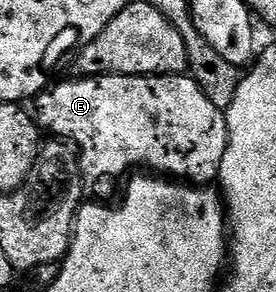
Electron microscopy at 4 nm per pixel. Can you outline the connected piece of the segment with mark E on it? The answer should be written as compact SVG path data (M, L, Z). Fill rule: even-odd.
M190 75L70 79L38 97L37 123L44 133L51 132L47 134L68 141L78 149L83 190L92 201L103 202L111 198L107 196L114 194L115 180L122 181L136 170L150 170L195 186L207 186L218 181L221 162L227 153L227 118L224 109L213 106L213 102L205 98L201 86Z

